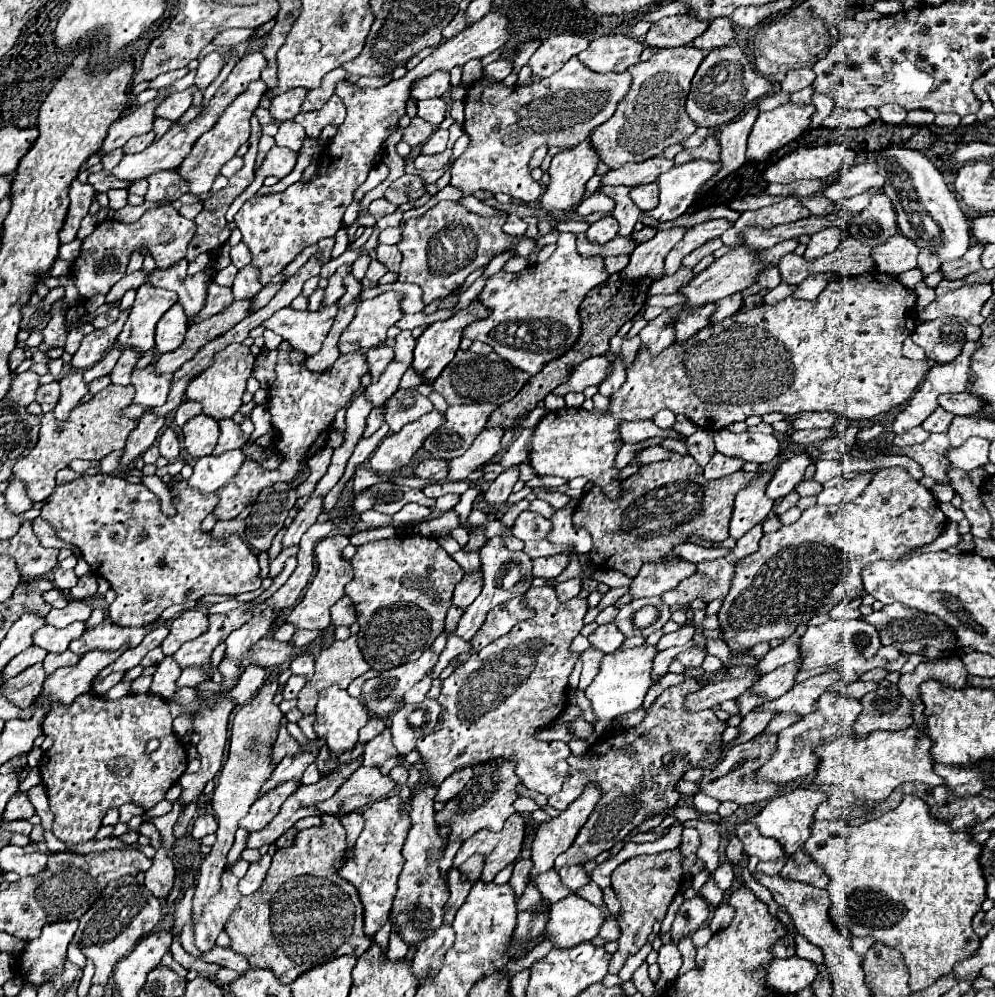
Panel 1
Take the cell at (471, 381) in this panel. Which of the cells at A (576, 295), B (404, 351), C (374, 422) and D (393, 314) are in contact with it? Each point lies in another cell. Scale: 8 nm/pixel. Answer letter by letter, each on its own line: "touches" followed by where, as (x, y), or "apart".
A: touches (510, 363)
B: apart
C: apart
D: apart

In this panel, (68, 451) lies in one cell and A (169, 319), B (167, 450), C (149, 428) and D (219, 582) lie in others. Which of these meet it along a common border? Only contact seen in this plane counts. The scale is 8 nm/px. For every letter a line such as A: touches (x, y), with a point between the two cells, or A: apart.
A: apart
B: apart
C: touches (128, 434)
D: touches (50, 493)

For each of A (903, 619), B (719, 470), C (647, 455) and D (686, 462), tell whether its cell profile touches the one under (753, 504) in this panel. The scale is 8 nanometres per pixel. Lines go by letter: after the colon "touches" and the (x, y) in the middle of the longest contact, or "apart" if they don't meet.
A: apart
B: apart
C: apart
D: touches (734, 499)

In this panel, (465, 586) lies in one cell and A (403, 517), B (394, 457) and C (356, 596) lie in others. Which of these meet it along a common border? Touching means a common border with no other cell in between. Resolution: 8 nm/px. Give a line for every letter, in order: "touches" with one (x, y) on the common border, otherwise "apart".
A: apart
B: apart
C: touches (454, 589)

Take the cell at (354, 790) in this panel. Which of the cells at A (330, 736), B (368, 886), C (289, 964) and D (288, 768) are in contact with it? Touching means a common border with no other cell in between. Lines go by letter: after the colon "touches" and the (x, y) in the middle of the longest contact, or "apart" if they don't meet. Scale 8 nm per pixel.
A: apart
B: touches (374, 802)
C: touches (331, 814)
D: apart

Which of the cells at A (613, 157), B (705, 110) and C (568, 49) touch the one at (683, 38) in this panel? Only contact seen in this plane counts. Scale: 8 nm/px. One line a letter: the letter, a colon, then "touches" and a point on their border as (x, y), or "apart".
A: touches (672, 47)
B: apart
C: apart

